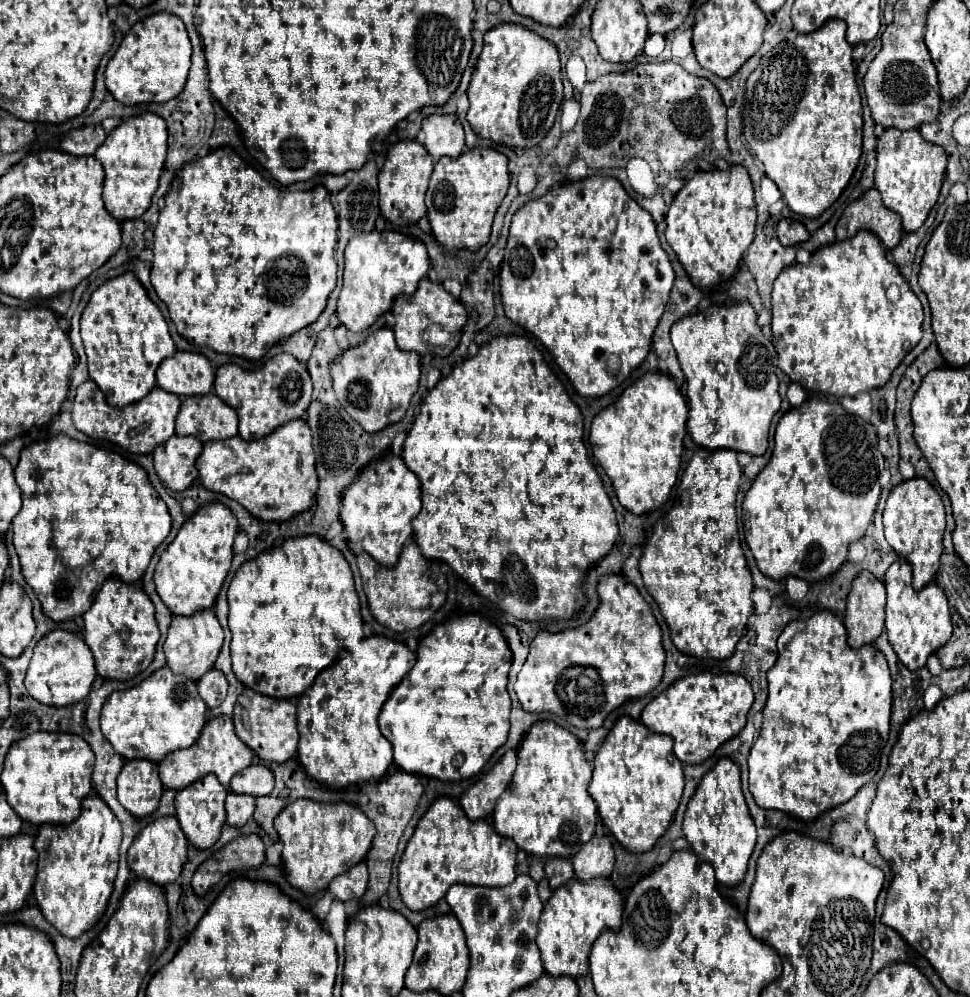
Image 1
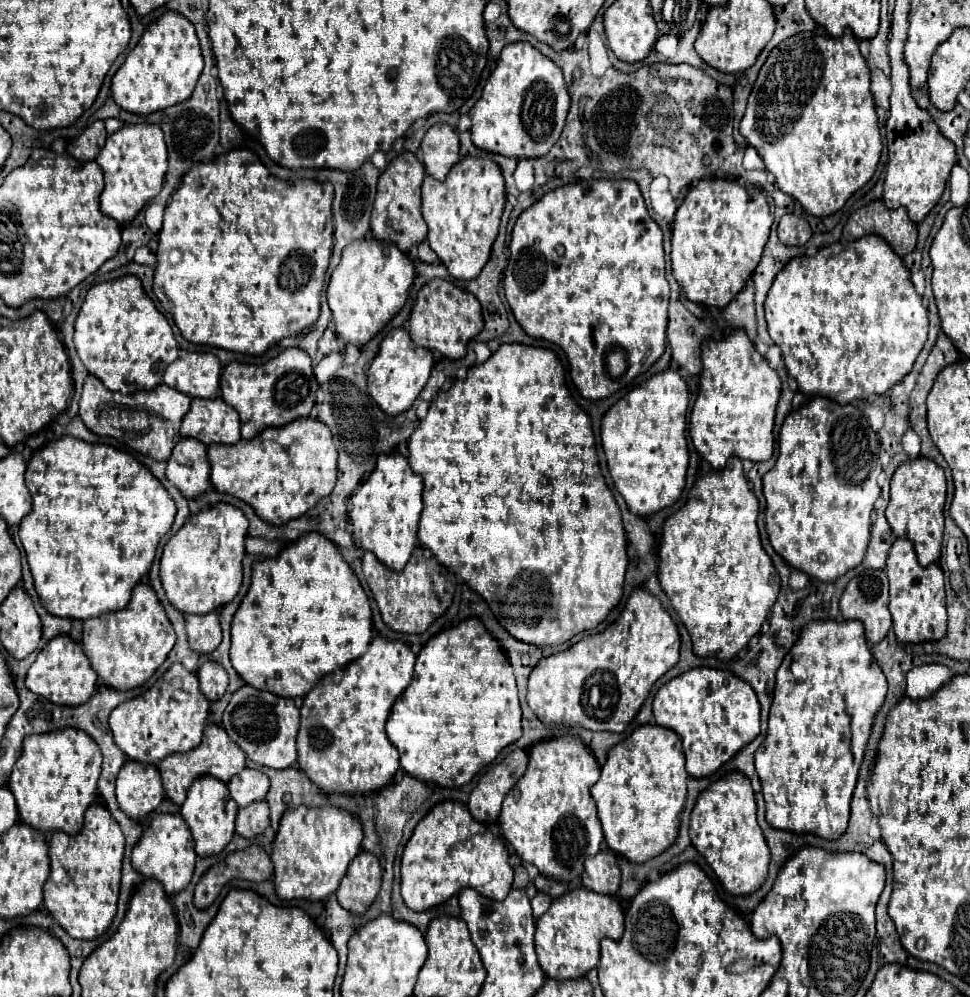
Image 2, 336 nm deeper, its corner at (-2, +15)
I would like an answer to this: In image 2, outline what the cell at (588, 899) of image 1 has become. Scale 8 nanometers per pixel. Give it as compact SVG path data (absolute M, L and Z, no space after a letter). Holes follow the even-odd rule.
M577 887L563 897L553 899L549 911L537 919L535 949L541 969L553 979L577 979L599 963L599 943L603 937L619 939L623 935L623 911L613 895L595 893Z

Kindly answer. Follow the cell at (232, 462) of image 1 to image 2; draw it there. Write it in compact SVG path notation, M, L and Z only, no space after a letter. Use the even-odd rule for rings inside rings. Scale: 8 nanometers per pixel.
M299 417L283 427L267 427L257 437L241 439L235 445L213 443L207 447L207 459L217 491L243 499L275 525L313 509L331 493L337 477L337 449L331 431L311 417Z

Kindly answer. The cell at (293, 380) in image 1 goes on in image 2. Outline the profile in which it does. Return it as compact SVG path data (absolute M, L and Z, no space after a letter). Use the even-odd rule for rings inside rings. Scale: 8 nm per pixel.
M285 349L275 359L267 361L261 367L245 365L245 363L229 363L221 373L221 397L231 405L239 417L241 417L241 437L251 439L265 427L281 427L291 423L297 417L307 417L311 413L311 407L315 405L315 391L317 391L317 379L313 377L313 365L311 357L301 349Z

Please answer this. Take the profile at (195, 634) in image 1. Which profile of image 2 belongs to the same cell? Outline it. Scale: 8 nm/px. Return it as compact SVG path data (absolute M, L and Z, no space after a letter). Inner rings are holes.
M185 615L185 631L189 639L189 647L195 653L211 653L221 643L221 627L219 615Z

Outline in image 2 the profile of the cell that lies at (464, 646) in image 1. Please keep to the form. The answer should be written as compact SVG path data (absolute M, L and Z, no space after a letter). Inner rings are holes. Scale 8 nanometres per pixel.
M471 617L427 641L417 657L413 681L395 701L385 729L401 755L401 769L441 787L467 785L503 747L521 737L513 667L483 621Z

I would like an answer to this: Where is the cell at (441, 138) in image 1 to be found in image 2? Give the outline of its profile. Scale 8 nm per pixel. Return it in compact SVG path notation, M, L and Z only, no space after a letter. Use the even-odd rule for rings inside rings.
M445 123L429 127L421 141L419 157L427 175L435 175L439 181L443 181L451 165L459 161L459 133Z

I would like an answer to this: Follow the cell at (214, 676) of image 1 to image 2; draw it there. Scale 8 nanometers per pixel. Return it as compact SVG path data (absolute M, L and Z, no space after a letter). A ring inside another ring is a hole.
M215 661L203 663L201 669L197 671L197 677L199 677L201 691L209 701L217 701L217 699L221 699L225 695L227 673L219 663L215 663Z

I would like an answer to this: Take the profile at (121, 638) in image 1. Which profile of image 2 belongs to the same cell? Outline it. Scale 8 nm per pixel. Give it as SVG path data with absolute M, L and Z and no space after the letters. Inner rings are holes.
M139 583L123 611L111 611L83 621L83 651L107 687L127 691L143 685L167 659L175 645L175 631L151 585Z

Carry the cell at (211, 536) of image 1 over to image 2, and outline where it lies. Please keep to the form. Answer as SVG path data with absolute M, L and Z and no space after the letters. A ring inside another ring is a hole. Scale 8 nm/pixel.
M217 503L215 507L209 507L189 517L189 521L169 539L161 557L159 573L169 603L181 613L211 613L229 603L237 595L243 579L241 561L245 557L245 545L243 545L245 535L247 535L247 517L243 515L241 509L229 503Z

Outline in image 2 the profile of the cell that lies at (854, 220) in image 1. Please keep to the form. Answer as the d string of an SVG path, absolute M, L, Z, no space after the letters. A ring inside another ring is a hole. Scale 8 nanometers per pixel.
M881 199L857 209L845 227L845 239L857 239L867 233L883 237L899 257L911 253L917 243L917 223L907 217L903 207L887 209Z

